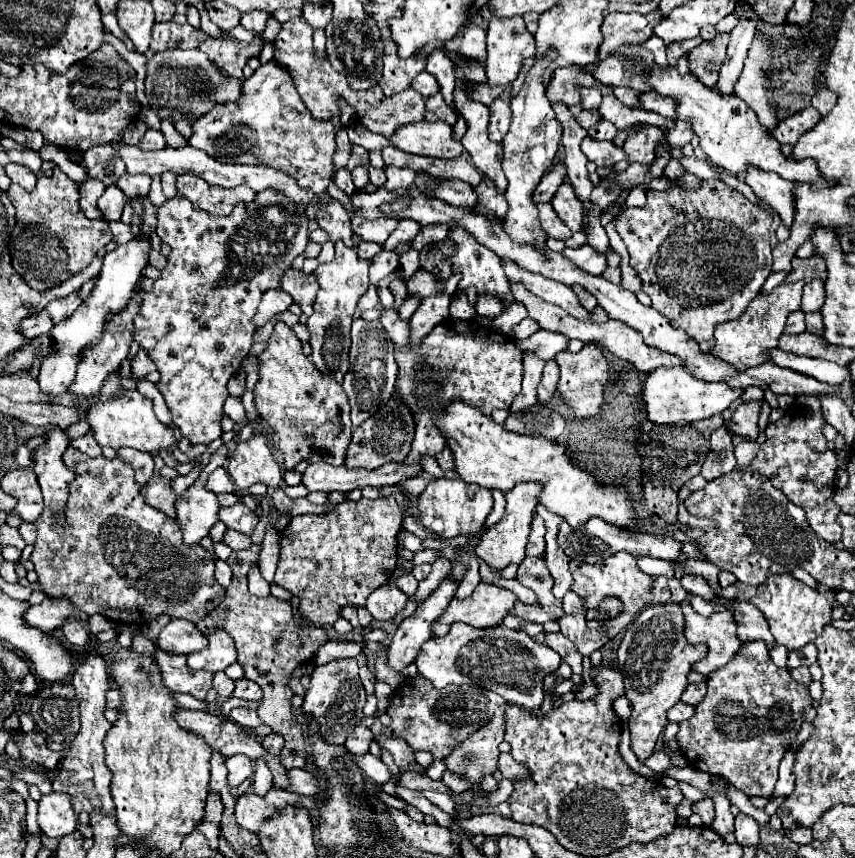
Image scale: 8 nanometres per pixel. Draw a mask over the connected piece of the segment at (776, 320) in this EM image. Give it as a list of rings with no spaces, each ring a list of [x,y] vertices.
[[[781,283],[777,285],[769,295],[759,293],[749,305],[747,311],[733,321],[725,321],[719,323],[719,327],[715,327],[715,347],[713,347],[713,355],[731,363],[737,369],[747,369],[753,365],[761,365],[767,359],[765,349],[777,347],[777,341],[783,333],[787,315],[797,311],[801,307],[801,293],[803,293],[803,285],[805,283]]]

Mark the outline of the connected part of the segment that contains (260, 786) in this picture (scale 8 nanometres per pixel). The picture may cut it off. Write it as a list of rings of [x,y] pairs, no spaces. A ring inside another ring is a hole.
[[[257,763],[255,765],[255,775],[253,775],[253,789],[257,795],[265,795],[273,785],[273,775],[271,769],[267,767],[267,763]]]

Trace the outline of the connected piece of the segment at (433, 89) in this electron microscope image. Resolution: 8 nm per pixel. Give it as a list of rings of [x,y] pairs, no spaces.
[[[425,71],[419,73],[419,75],[411,81],[411,87],[413,87],[417,93],[421,93],[425,99],[431,97],[431,95],[435,95],[435,93],[439,91],[439,85],[435,83],[435,79],[433,79],[431,75],[427,75]]]

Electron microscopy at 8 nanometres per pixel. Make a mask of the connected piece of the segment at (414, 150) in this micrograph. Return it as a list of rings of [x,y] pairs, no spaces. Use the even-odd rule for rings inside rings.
[[[443,121],[409,123],[405,127],[399,127],[399,131],[389,137],[389,141],[405,153],[439,159],[455,159],[465,151],[461,141],[453,139],[453,129]]]

